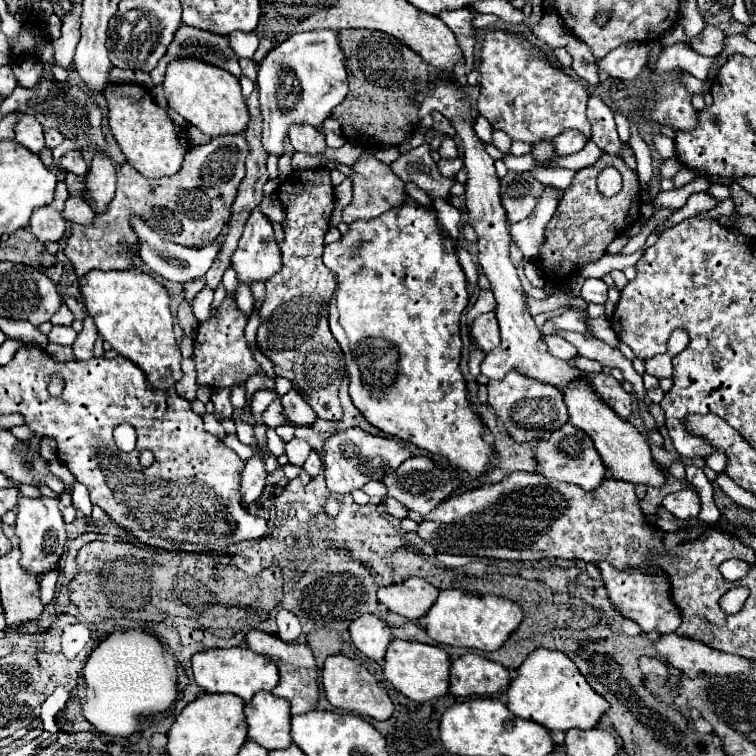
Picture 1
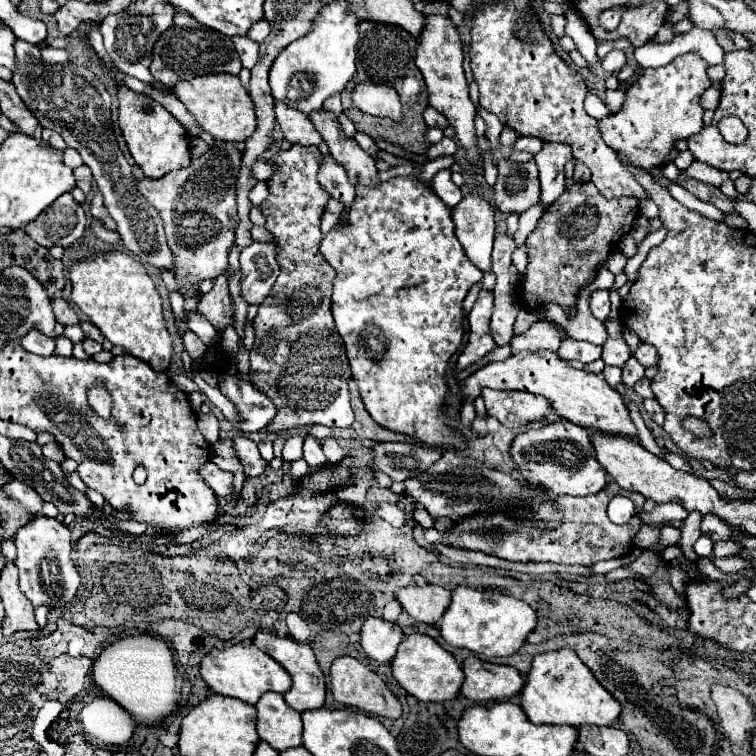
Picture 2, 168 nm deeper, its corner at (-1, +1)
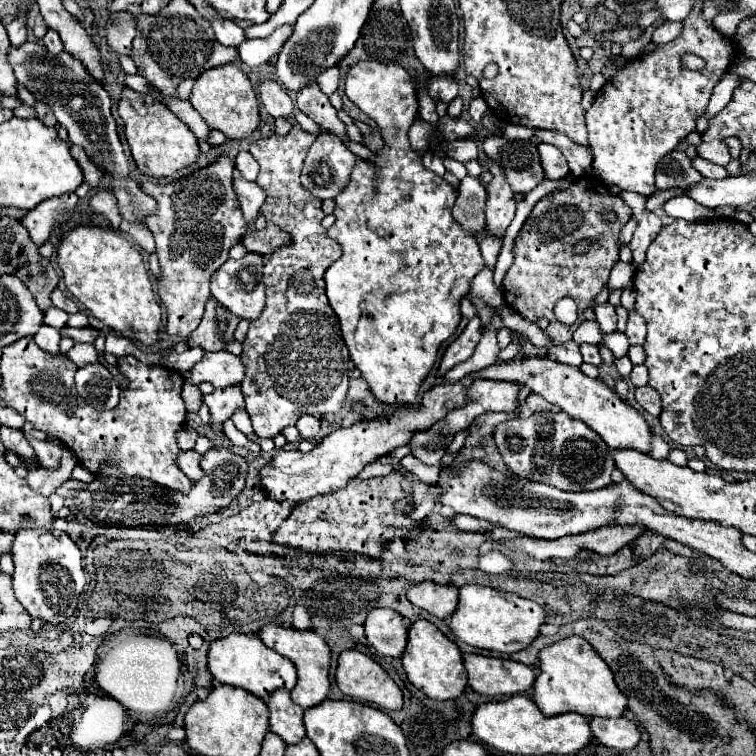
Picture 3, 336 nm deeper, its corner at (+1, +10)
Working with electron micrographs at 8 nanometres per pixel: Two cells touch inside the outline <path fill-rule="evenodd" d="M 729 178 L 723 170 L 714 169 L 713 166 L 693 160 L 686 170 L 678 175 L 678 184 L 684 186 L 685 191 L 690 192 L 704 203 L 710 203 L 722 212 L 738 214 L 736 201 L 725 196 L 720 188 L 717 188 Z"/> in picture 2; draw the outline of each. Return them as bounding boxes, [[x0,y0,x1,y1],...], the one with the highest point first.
[[682,160,729,187],[675,173,738,214]]

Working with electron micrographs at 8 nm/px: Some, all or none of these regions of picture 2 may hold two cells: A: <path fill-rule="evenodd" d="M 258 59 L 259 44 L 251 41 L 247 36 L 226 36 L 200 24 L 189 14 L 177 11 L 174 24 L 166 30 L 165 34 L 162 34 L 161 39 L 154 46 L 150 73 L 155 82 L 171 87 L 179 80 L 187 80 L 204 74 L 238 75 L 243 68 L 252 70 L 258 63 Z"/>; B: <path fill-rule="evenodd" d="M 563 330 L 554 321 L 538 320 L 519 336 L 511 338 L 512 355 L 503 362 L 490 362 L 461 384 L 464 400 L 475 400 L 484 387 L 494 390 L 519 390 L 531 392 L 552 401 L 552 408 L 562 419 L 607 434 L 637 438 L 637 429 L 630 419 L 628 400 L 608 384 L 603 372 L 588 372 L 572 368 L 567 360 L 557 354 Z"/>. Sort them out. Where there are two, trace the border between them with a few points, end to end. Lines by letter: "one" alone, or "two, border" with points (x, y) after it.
A: two, border (232, 37), (231, 39), (243, 67)
B: two, border (556, 352), (551, 349), (541, 348), (535, 350), (522, 349), (512, 354)

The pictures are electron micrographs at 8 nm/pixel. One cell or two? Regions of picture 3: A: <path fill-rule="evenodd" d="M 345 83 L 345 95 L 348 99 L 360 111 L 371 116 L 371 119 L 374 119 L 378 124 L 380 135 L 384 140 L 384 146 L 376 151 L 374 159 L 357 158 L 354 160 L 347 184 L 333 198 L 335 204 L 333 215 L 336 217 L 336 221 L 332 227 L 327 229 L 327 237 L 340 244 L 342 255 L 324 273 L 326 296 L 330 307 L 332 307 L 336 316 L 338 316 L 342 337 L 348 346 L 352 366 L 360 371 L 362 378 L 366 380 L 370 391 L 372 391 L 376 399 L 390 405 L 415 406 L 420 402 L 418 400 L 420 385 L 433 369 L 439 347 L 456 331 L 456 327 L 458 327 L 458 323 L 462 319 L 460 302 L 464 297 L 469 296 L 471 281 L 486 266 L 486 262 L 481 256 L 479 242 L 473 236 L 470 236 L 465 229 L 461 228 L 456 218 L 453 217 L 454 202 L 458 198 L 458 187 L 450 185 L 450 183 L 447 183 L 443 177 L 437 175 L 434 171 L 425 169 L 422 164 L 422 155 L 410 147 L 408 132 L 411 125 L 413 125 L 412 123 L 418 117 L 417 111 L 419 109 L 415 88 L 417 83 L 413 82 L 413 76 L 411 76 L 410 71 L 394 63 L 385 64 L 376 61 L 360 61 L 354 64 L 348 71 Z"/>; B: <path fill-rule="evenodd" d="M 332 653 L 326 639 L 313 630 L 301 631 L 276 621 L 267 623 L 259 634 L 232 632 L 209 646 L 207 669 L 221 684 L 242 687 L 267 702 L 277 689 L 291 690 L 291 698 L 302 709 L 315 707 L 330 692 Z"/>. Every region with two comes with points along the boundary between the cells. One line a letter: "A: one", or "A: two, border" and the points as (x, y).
A: one
B: two, border (259, 634), (259, 638), (268, 647), (285, 656), (295, 668), (296, 681), (291, 689)

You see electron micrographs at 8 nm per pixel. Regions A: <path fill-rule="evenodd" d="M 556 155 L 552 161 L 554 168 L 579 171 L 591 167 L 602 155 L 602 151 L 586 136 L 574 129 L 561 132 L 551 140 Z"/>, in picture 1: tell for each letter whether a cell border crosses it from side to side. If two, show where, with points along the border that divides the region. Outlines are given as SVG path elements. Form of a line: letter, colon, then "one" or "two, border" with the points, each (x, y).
A: two, border (588, 140), (578, 151), (556, 156)

